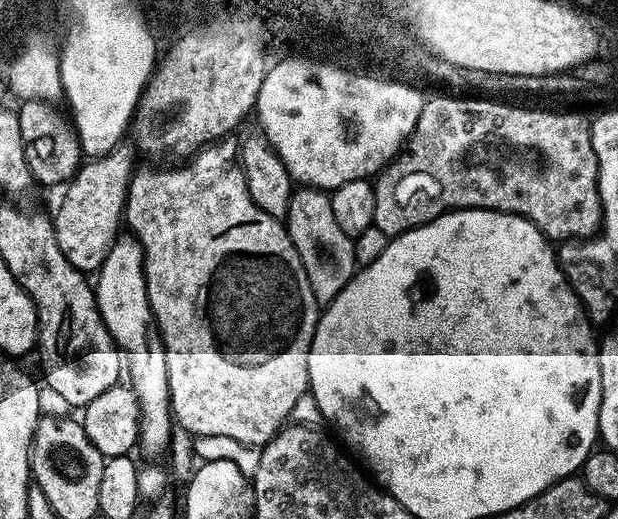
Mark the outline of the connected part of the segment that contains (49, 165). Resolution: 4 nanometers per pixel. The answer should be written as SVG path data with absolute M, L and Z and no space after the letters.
M39 101L22 102L17 111L19 133L23 137L23 149L27 157L27 165L33 174L34 184L42 183L45 187L53 187L56 183L68 184L77 174L82 162L81 142L77 139L76 130L48 103Z

